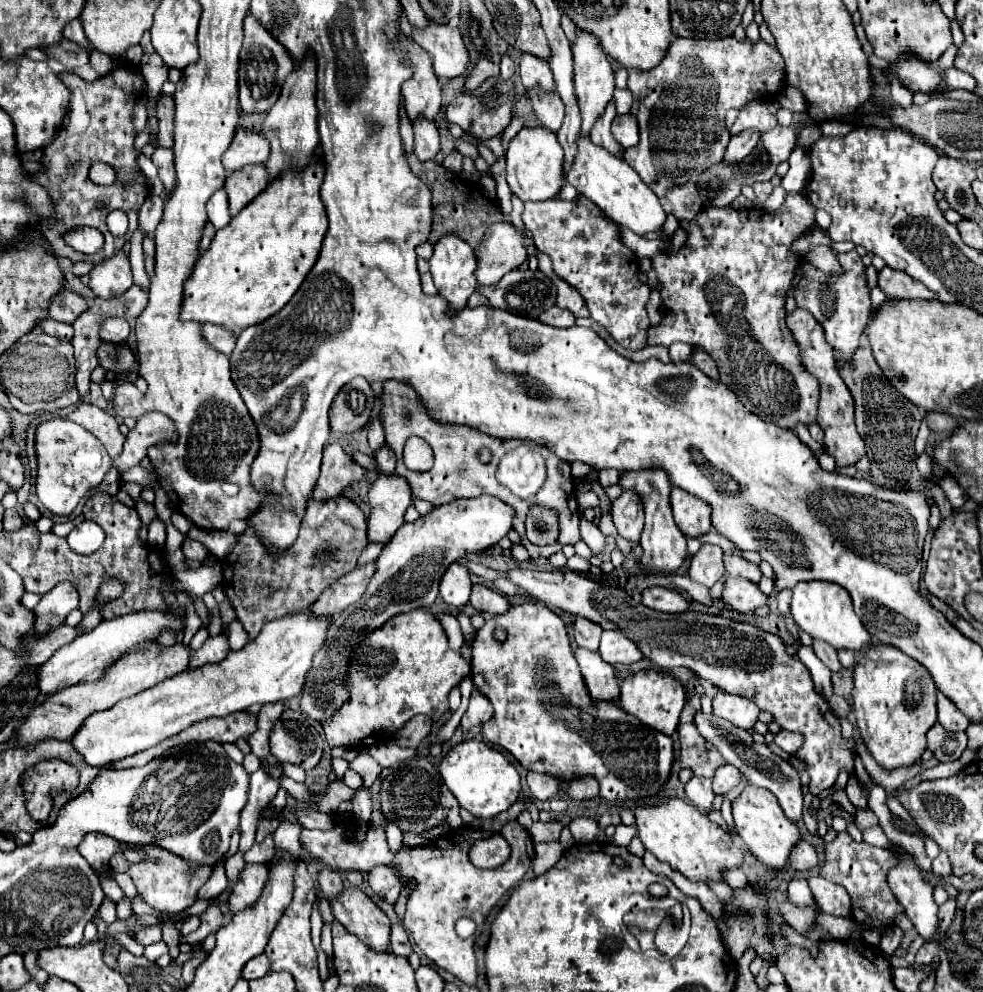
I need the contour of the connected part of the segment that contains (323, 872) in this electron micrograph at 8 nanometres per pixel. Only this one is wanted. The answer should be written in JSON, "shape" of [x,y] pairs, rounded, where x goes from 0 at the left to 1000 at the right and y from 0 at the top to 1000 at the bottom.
{"shape":[[[333,873],[325,877],[322,887],[325,887],[325,895],[331,899],[333,905],[341,905],[347,899],[347,895],[351,895],[347,879],[343,879],[339,875],[333,875]]]}

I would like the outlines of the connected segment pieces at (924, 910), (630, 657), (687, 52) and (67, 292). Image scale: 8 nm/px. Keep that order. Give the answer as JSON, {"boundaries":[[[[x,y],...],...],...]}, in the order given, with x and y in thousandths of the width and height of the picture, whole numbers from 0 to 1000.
{"boundaries":[[[[906,851],[904,859],[913,865],[913,871],[904,877],[902,881],[902,889],[904,889],[904,895],[908,897],[910,905],[917,909],[917,913],[921,915],[921,921],[925,923],[925,927],[929,929],[929,933],[933,935],[933,940],[941,946],[941,948],[951,948],[951,942],[953,942],[953,911],[949,907],[949,893],[939,885],[939,879],[937,875],[933,873],[931,865],[915,855],[913,851]]],[[[613,637],[609,659],[617,669],[644,669],[654,663],[648,649],[632,637]]],[[[685,38],[677,58],[658,73],[640,71],[638,89],[644,93],[642,113],[650,119],[652,141],[648,147],[636,151],[636,163],[652,177],[652,181],[670,198],[670,204],[679,216],[699,222],[705,222],[713,212],[715,202],[709,192],[711,177],[727,163],[731,163],[742,145],[742,131],[738,131],[738,113],[744,109],[756,109],[764,101],[784,101],[792,95],[797,87],[799,67],[795,54],[788,46],[778,44],[776,40],[699,40]]],[[[64,288],[64,292],[50,306],[50,319],[70,327],[76,325],[84,313],[89,313],[89,304],[70,288]]]]}

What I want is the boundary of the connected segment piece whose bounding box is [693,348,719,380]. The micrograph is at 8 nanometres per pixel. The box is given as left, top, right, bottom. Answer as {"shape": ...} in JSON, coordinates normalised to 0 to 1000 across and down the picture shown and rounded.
{"shape":[[[707,351],[707,355],[705,355],[705,367],[707,367],[707,369],[713,373],[713,375],[717,375],[721,381],[731,383],[729,369],[727,369],[725,361],[723,361],[719,355],[715,355],[713,351]]]}

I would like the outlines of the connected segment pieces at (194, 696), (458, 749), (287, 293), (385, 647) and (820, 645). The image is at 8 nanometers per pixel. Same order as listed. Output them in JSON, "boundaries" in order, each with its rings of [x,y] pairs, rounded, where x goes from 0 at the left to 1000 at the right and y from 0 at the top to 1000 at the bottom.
{"boundaries":[[[[308,615],[304,619],[272,627],[261,643],[257,643],[249,653],[233,657],[225,669],[186,675],[139,702],[119,708],[107,718],[93,720],[74,742],[72,750],[89,770],[107,774],[109,770],[150,756],[209,724],[231,722],[235,718],[249,716],[255,710],[296,706],[306,700],[318,661],[331,649],[331,635],[337,625],[339,623],[318,623],[314,615]]],[[[471,746],[463,750],[445,772],[453,792],[467,806],[469,815],[477,817],[485,825],[504,825],[512,817],[520,815],[530,798],[528,778],[524,772],[502,752],[489,746]]],[[[322,157],[320,165],[314,165],[314,169],[306,169],[306,173],[290,173],[286,181],[278,181],[270,194],[261,196],[241,218],[235,220],[229,230],[221,234],[213,252],[202,258],[194,280],[188,284],[188,302],[184,310],[186,323],[217,325],[233,333],[249,333],[272,323],[296,302],[296,298],[308,286],[308,280],[322,264],[327,244],[335,228],[331,208],[327,206],[325,198],[329,177],[331,165],[327,165],[327,157]]],[[[420,615],[400,621],[392,631],[388,631],[386,635],[377,637],[371,645],[367,645],[367,655],[365,659],[361,659],[359,665],[371,667],[357,669],[353,690],[357,702],[355,708],[349,714],[345,714],[341,722],[327,728],[335,752],[371,754],[386,750],[390,748],[390,740],[402,740],[414,726],[418,726],[424,720],[432,720],[438,726],[447,726],[457,716],[455,702],[459,694],[467,692],[479,679],[479,669],[473,663],[459,657],[449,627],[436,615]]],[[[827,645],[827,655],[831,659],[831,663],[845,673],[845,677],[854,677],[856,675],[856,669],[851,665],[851,655],[845,651],[845,649],[839,649],[835,645]]]]}

